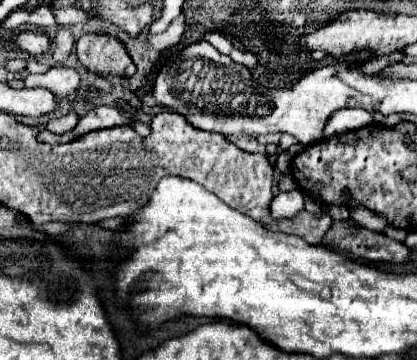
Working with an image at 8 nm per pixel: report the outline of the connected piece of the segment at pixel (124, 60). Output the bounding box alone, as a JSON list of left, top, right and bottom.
[76,34,136,76]

